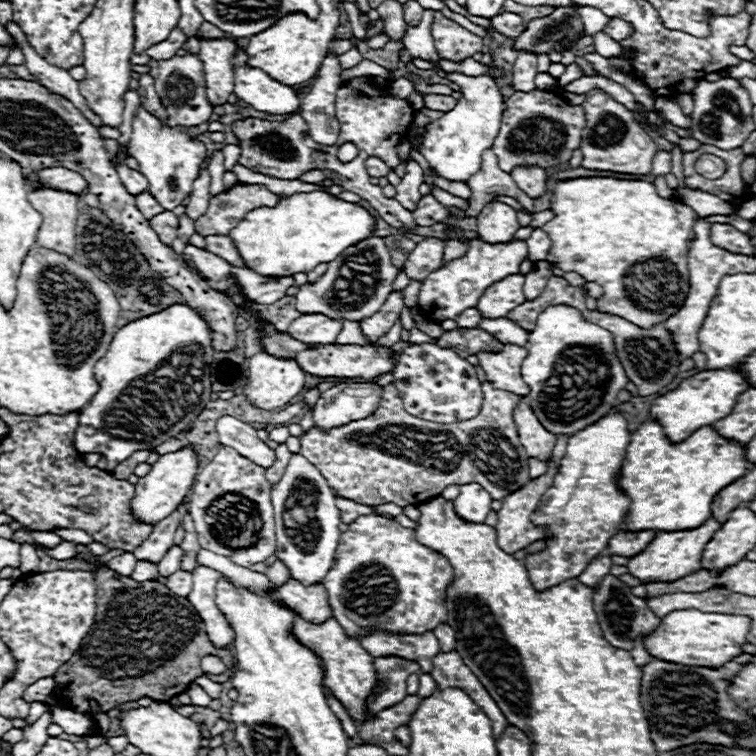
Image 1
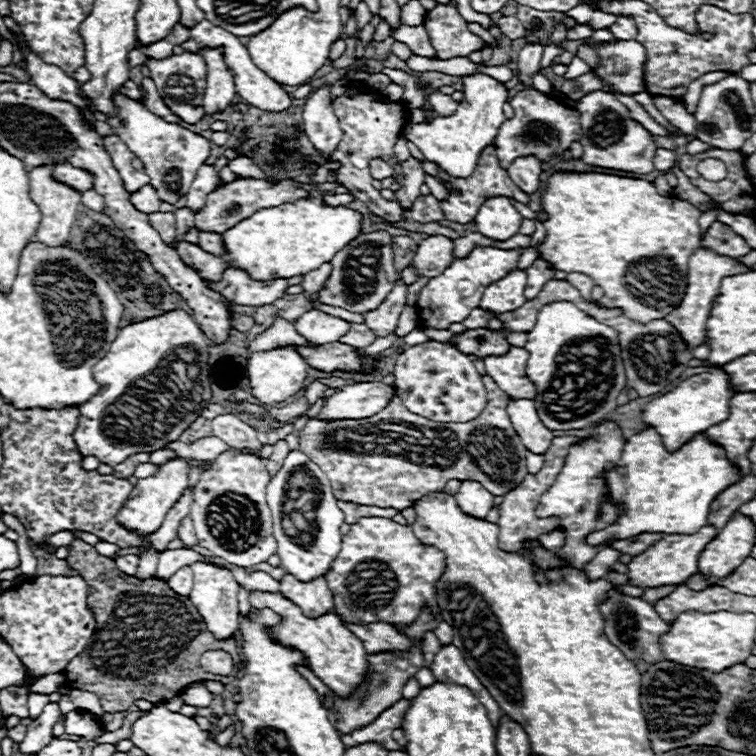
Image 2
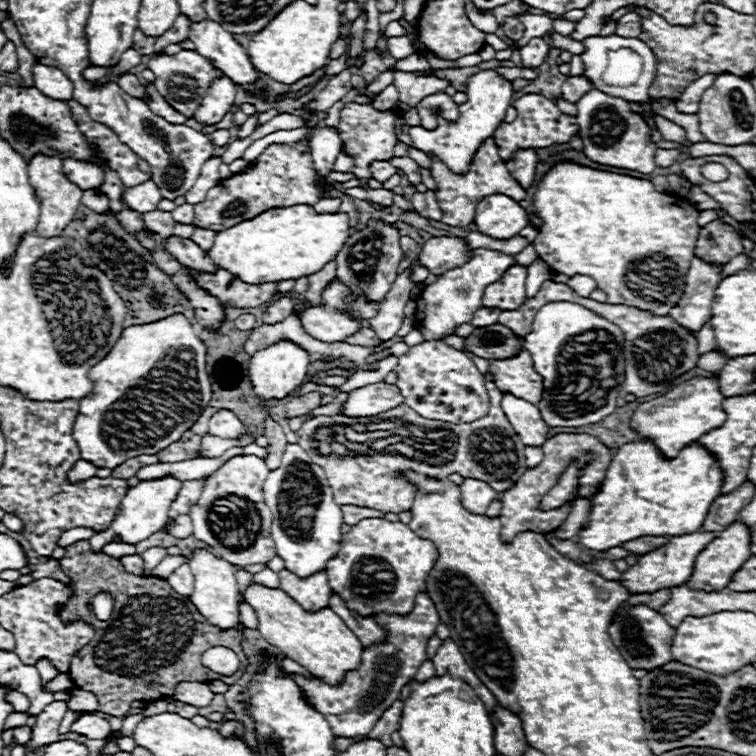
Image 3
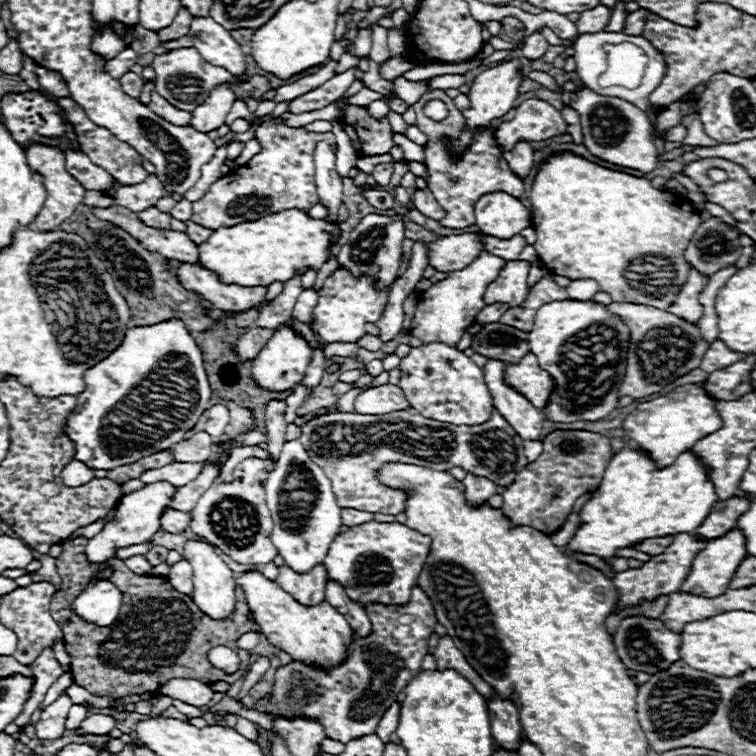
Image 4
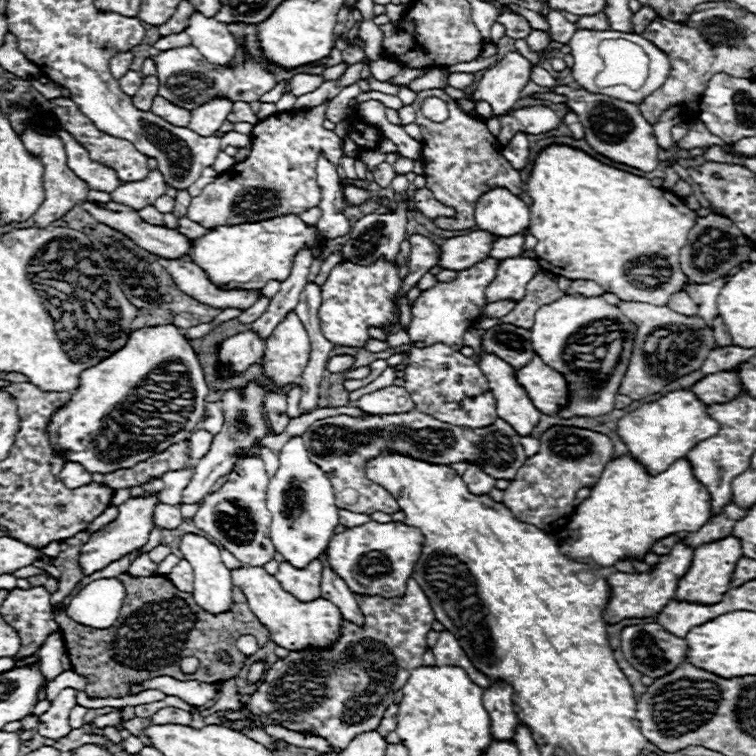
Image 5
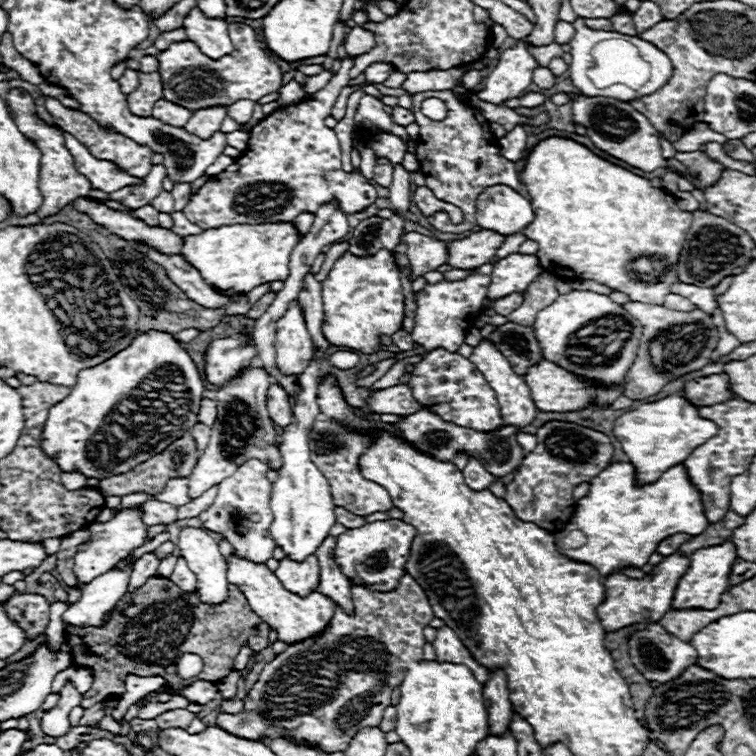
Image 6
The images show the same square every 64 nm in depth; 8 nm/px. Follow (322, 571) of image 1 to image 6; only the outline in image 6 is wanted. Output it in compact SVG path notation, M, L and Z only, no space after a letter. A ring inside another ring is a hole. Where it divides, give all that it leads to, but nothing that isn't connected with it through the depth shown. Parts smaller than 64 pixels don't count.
M308 274L304 278L304 286L300 290L298 302L300 302L300 310L306 320L308 332L312 336L316 354L310 360L308 368L298 378L302 392L298 396L296 408L292 410L292 424L286 426L282 432L282 446L280 446L282 468L278 470L278 480L270 488L270 508L274 512L270 536L274 538L274 544L280 546L290 560L304 562L308 556L312 556L318 550L318 546L330 534L330 528L336 524L336 514L334 514L336 504L332 500L328 480L314 466L314 462L310 460L310 450L308 450L308 432L320 412L320 408L316 404L318 380L320 380L320 372L324 366L326 350L330 348L330 342L322 336L322 330L320 330L320 326L322 326L322 284L314 278L314 274Z

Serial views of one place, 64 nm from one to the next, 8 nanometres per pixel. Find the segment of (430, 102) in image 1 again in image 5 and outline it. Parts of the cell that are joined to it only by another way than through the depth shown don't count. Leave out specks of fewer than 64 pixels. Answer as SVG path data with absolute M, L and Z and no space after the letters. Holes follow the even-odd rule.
M442 88L422 90L418 92L416 102L412 104L416 110L416 124L422 130L422 164L424 164L424 176L426 176L426 188L432 190L434 198L438 202L450 206L456 210L454 222L448 222L448 228L442 230L468 230L474 228L474 204L478 198L492 188L508 188L512 194L520 196L526 190L526 184L522 182L522 176L518 170L510 166L510 162L500 154L502 146L496 140L494 134L486 128L484 122L478 122L470 118L466 112L462 112L454 98L450 98ZM436 96L444 100L450 108L450 116L444 122L432 122L422 116L420 106L426 98ZM490 168L490 170L488 170Z

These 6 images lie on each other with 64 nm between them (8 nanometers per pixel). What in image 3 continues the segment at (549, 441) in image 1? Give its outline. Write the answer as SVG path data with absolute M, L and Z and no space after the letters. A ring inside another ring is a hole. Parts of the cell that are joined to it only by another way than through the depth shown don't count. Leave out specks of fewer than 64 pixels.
M504 392L502 410L510 420L510 424L514 426L514 430L518 432L518 436L522 438L524 446L534 446L534 448L544 446L544 442L548 440L548 426L542 422L540 410L534 404Z

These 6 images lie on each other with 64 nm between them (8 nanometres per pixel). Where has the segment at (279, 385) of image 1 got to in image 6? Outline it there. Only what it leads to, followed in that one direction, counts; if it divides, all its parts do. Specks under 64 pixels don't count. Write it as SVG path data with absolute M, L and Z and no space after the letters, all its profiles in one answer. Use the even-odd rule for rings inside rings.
M298 302L278 320L276 328L276 366L286 376L300 376L314 356L312 338L306 330L306 322L300 314Z

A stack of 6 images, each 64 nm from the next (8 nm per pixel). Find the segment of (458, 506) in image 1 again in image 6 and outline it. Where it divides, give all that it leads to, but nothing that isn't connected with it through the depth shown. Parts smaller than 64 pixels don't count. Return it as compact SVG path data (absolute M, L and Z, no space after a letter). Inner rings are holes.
M474 458L468 460L468 464L466 464L462 474L464 474L464 482L472 490L486 490L486 488L490 488L496 482L496 478L490 472L486 472L486 468Z

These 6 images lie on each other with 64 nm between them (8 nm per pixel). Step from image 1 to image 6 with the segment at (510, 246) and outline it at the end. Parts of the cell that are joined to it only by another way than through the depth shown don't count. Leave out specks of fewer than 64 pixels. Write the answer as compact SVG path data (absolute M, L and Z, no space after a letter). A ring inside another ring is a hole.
M486 262L476 270L470 270L470 276L458 282L438 282L426 284L420 294L416 294L416 316L414 316L414 330L412 340L420 344L424 350L434 350L434 346L446 346L446 350L458 350L464 344L466 330L472 326L470 322L482 314L482 302L486 300L486 290L490 286L494 262Z

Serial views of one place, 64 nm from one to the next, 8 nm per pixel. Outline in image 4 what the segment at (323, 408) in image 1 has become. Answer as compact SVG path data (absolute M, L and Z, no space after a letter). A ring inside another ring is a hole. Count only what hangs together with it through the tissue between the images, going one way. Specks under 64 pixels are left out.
M382 384L376 388L368 388L360 392L354 400L354 412L356 414L388 414L394 410L404 410L410 404L406 402L406 396L402 394L400 386L394 384Z

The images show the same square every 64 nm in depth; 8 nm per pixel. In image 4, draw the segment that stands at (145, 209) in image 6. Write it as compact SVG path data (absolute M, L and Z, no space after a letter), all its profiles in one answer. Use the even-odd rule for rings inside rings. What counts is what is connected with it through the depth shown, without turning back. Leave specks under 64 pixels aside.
M150 208L144 212L138 212L138 218L144 226L156 228L156 230L170 230L170 214L160 212L158 208Z

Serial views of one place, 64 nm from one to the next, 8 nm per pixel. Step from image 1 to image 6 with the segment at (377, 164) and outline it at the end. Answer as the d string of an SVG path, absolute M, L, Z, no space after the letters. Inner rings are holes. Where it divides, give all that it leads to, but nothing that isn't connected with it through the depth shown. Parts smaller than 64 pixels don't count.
M378 164L374 168L374 182L388 188L390 182L392 182L392 172L394 172L394 166L392 164Z

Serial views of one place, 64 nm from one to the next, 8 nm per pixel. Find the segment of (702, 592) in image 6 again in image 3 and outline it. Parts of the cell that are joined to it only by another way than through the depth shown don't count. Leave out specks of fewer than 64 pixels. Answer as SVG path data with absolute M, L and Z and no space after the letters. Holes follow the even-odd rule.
M742 522L730 524L726 530L698 554L698 566L694 566L694 578L688 586L696 590L722 590L730 582L730 574L752 556L750 530Z

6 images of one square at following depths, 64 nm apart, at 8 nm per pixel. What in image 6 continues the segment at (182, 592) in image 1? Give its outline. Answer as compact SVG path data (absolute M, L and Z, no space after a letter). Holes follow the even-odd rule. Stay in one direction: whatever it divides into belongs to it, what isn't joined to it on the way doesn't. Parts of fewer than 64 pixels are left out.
M178 558L170 580L172 580L182 592L194 592L194 590L196 590L196 576L194 576L194 572L188 568L188 564L186 564L184 558Z

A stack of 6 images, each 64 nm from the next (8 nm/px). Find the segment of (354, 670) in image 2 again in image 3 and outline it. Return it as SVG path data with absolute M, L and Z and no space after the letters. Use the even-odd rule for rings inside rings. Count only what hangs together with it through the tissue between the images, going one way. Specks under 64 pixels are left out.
M250 584L244 592L244 598L254 608L260 622L258 632L266 638L266 642L280 648L286 656L308 668L312 676L324 680L330 686L338 686L344 682L348 670L360 668L362 644L354 636L354 632L342 622L342 618L330 608L306 612L292 598L288 598L286 592L258 584Z

